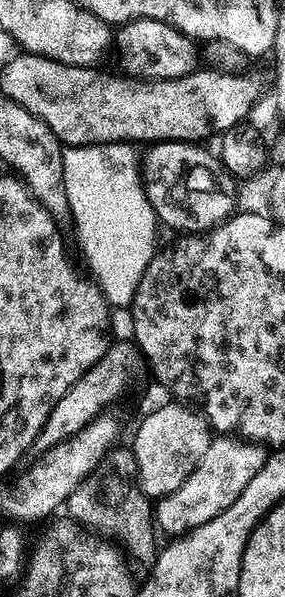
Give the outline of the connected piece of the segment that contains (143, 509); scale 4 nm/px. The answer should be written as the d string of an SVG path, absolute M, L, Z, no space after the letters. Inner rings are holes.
M127 446L119 447L109 450L91 474L81 481L78 489L70 493L66 511L77 522L109 536L141 539L148 543L152 539L152 529L154 531L154 503L140 488L136 478L136 458Z

